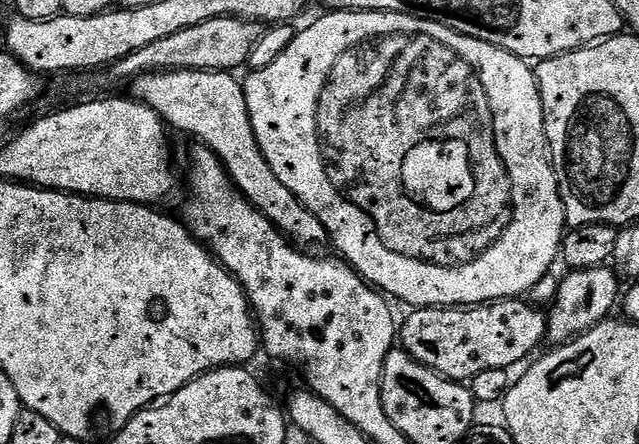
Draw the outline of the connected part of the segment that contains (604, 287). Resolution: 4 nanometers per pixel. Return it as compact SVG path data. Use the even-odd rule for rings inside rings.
M609 265L571 270L565 276L567 278L559 284L558 291L554 294L554 307L549 307L546 319L546 342L554 348L566 345L596 324L607 321L611 317L610 309L620 302L620 279Z

